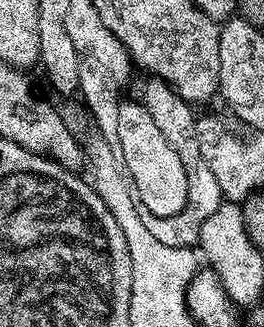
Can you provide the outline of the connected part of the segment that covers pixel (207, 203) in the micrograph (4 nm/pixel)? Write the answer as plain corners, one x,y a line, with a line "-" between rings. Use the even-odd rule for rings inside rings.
150,80
150,83
143,88
140,101
152,116
156,128
160,128
167,147
178,154
184,164
184,172
188,176
188,200
180,213
165,220
152,216
152,212
148,212
148,207
139,201
136,201
136,213
140,216
140,220
144,220
148,232
152,232
156,240
160,240
160,244
193,247
198,241
200,228
206,223
208,216
212,216
212,212
216,212
216,208
220,208
224,201
220,184
216,184
216,176
212,176
212,168
208,168
208,164
204,164
204,156
200,156
195,107
185,102
171,86
157,80

